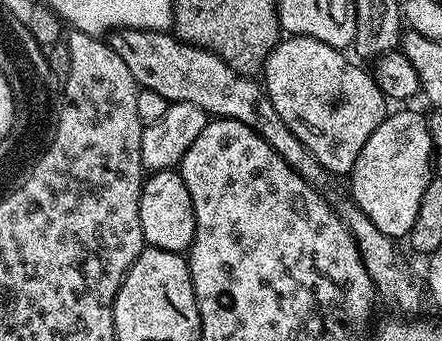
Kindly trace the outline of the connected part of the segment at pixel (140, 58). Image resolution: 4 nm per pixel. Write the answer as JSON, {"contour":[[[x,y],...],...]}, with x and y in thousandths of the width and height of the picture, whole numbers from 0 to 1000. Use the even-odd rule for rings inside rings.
{"contour":[[[274,82],[251,91],[240,120],[258,141],[258,152],[267,152],[267,164],[276,164],[285,199],[294,199],[294,223],[303,223],[310,255],[357,270],[357,282],[367,282],[382,305],[419,299],[430,317],[443,320],[446,311],[448,320],[464,323],[471,340],[527,346],[590,393],[602,422],[611,422],[611,434],[620,434],[695,534],[747,575],[762,633],[783,657],[792,692],[801,692],[814,760],[842,836],[851,842],[853,865],[862,877],[871,874],[891,906],[907,909],[914,918],[907,924],[939,924],[932,918],[957,891],[959,874],[964,886],[964,850],[955,827],[950,839],[930,774],[905,748],[905,733],[896,724],[903,718],[873,695],[855,669],[855,657],[846,657],[846,645],[837,645],[837,633],[828,633],[828,622],[819,622],[819,610],[781,560],[776,569],[774,560],[760,557],[758,540],[751,537],[758,534],[753,513],[706,455],[701,434],[692,434],[692,422],[683,422],[683,411],[674,411],[674,399],[665,399],[665,387],[647,375],[647,352],[638,352],[638,340],[620,328],[620,305],[577,226],[543,217],[489,158],[414,123],[396,97],[378,88]]]}

